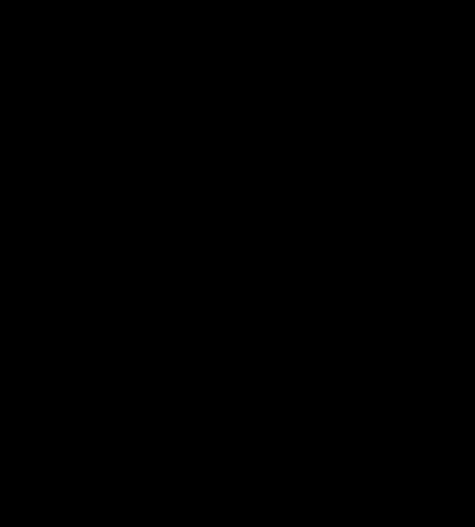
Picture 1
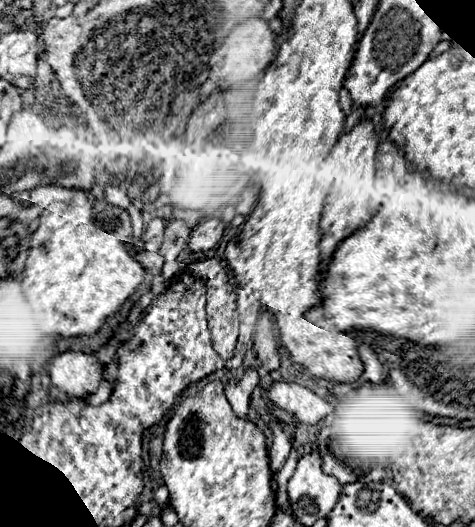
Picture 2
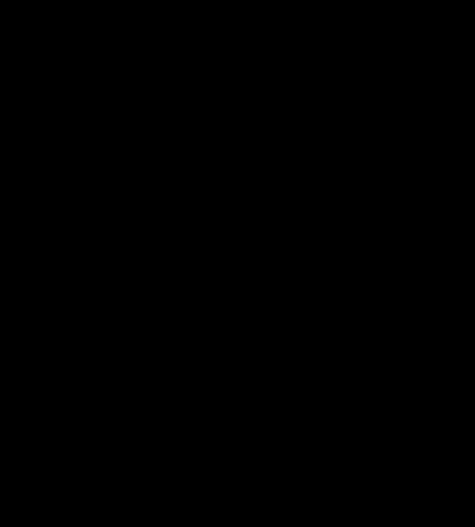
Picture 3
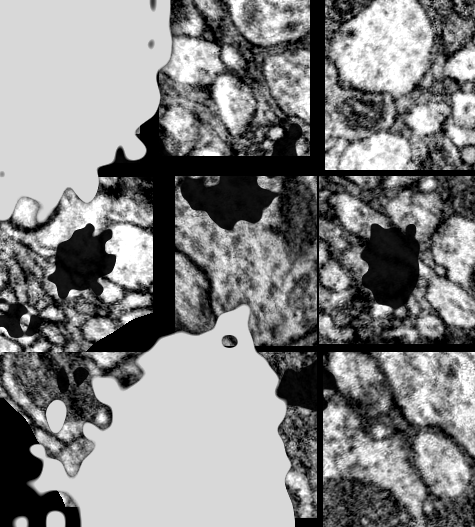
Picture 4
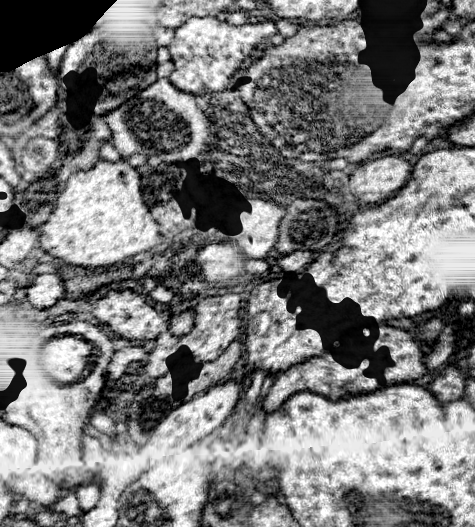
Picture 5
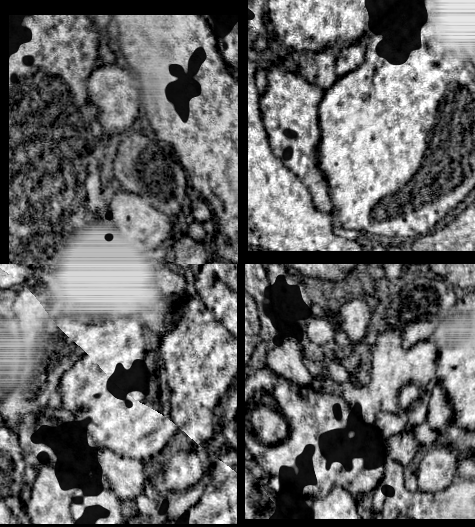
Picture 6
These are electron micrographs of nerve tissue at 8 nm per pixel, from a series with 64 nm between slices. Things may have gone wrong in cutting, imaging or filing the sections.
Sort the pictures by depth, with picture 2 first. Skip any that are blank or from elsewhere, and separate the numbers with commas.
2, 6, 5, 4

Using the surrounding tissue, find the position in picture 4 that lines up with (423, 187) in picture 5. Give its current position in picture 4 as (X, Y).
(443, 411)

